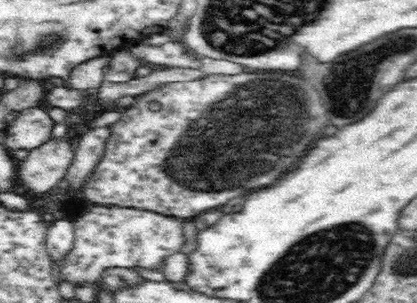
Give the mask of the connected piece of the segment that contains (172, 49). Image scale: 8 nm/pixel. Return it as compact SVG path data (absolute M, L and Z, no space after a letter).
M141 41L136 45L129 46L129 52L136 58L149 62L149 64L163 65L167 68L190 67L197 69L201 63L201 58L191 57L183 49L181 41L169 41L160 46L147 46Z

